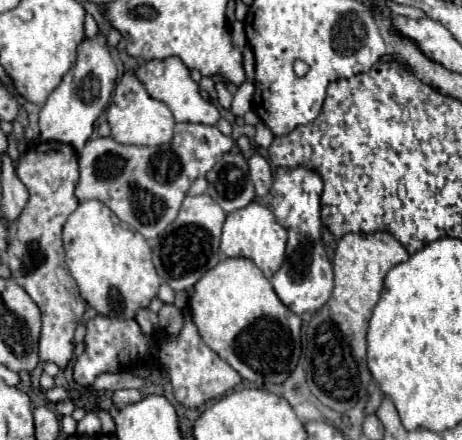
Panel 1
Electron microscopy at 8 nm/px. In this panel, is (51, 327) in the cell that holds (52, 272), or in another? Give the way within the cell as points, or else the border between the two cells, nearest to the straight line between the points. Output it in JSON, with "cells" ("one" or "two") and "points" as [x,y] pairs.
{"cells":"one","points":[[53,300]]}

